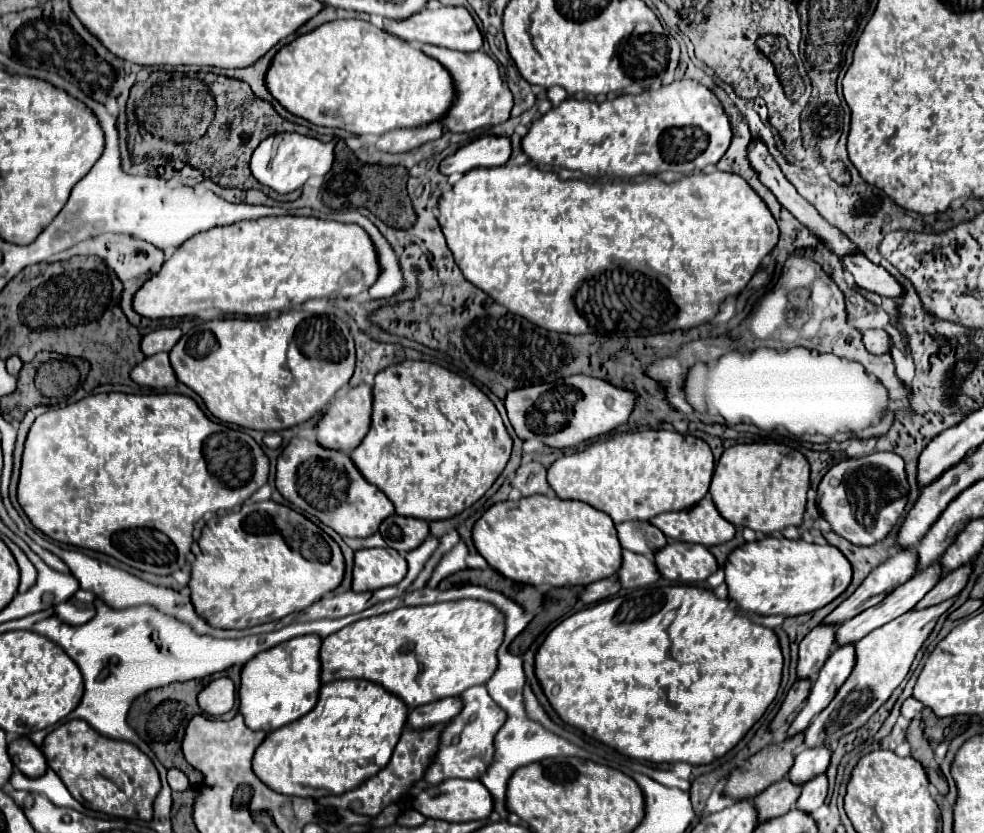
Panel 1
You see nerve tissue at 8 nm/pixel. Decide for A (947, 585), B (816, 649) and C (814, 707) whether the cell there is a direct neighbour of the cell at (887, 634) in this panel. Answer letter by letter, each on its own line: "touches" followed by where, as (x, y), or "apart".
A: touches (935, 604)
B: apart
C: touches (837, 690)

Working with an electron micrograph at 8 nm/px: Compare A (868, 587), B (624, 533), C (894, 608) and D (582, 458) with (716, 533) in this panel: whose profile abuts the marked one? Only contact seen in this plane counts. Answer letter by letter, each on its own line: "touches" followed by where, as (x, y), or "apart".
A: apart
B: touches (659, 529)
C: apart
D: touches (678, 510)

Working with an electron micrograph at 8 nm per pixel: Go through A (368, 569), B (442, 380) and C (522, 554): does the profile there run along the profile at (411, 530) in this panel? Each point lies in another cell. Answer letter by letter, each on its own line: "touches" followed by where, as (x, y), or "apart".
A: touches (394, 549)
B: touches (411, 517)
C: apart

